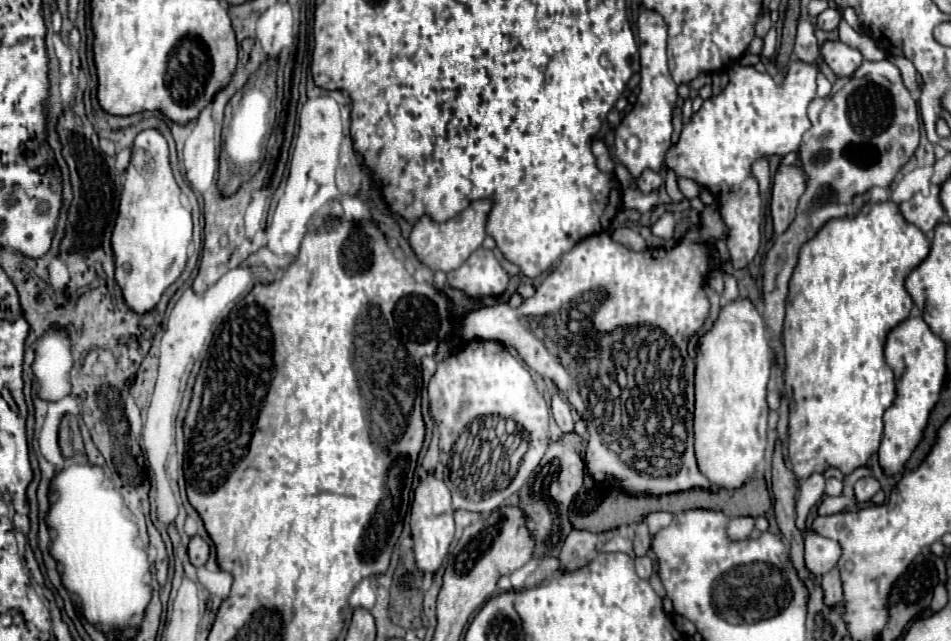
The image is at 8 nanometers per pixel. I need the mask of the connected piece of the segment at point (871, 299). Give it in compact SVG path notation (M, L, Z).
M887 200L887 202L879 202L879 204L865 204L857 216L845 216L845 218L835 218L829 220L809 242L805 242L801 246L799 252L799 262L797 268L791 276L789 282L789 296L787 296L787 312L785 312L785 326L783 326L783 344L785 344L785 394L789 398L789 440L787 440L787 452L789 452L789 462L793 466L793 472L797 474L797 478L809 478L809 474L813 472L825 472L827 466L835 466L839 468L843 474L853 472L859 466L865 466L865 462L869 460L869 456L879 448L881 442L881 434L883 434L883 414L885 410L893 404L897 392L895 392L895 376L893 370L887 366L883 350L885 350L885 340L887 334L901 324L901 320L909 318L909 312L913 308L913 300L905 290L905 278L909 276L909 272L913 268L917 268L921 264L921 260L925 260L925 256L929 254L931 244L927 240L927 236L915 226L909 224L901 212L899 212L899 204Z

